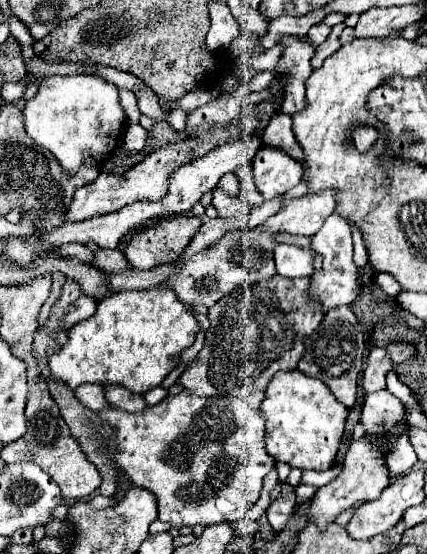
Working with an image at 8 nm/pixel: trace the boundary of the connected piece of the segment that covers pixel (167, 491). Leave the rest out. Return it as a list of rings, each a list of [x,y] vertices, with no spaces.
[[[181,390],[155,406],[147,406],[141,414],[123,412],[115,406],[107,406],[97,414],[113,430],[113,464],[133,482],[133,486],[141,486],[157,498],[157,518],[167,522],[171,528],[195,528],[241,520],[255,506],[263,488],[263,478],[275,464],[263,442],[265,420],[261,412],[253,410],[247,402],[235,402],[231,398],[203,398],[189,390]]]

